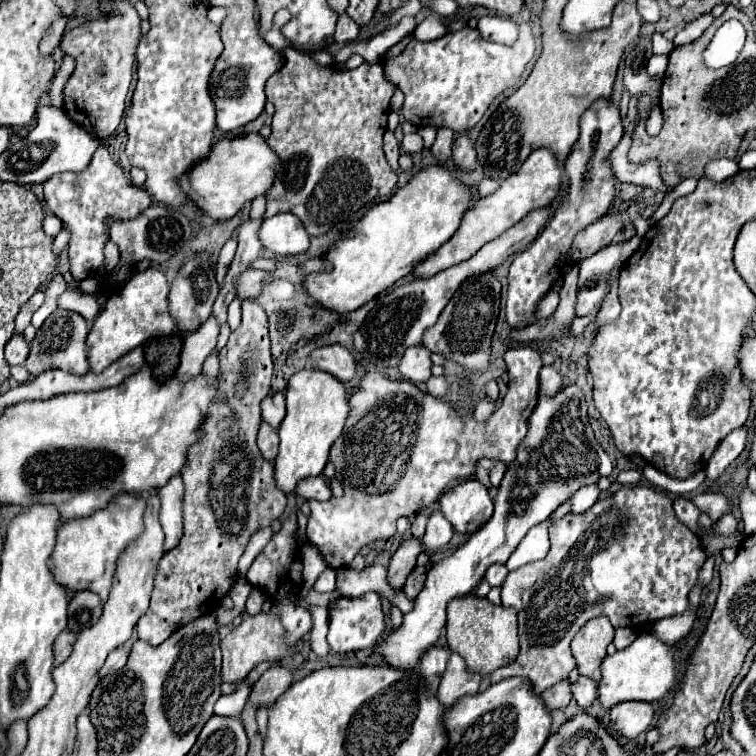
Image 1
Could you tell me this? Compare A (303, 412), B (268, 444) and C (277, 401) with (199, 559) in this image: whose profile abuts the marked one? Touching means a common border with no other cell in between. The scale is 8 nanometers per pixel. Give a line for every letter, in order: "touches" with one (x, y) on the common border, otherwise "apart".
A: touches (275, 481)
B: touches (259, 448)
C: touches (260, 407)

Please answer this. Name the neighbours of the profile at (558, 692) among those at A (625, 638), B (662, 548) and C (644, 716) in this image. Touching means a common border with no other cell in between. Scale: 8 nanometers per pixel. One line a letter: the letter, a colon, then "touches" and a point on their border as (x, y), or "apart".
A: apart
B: touches (553, 684)
C: apart

